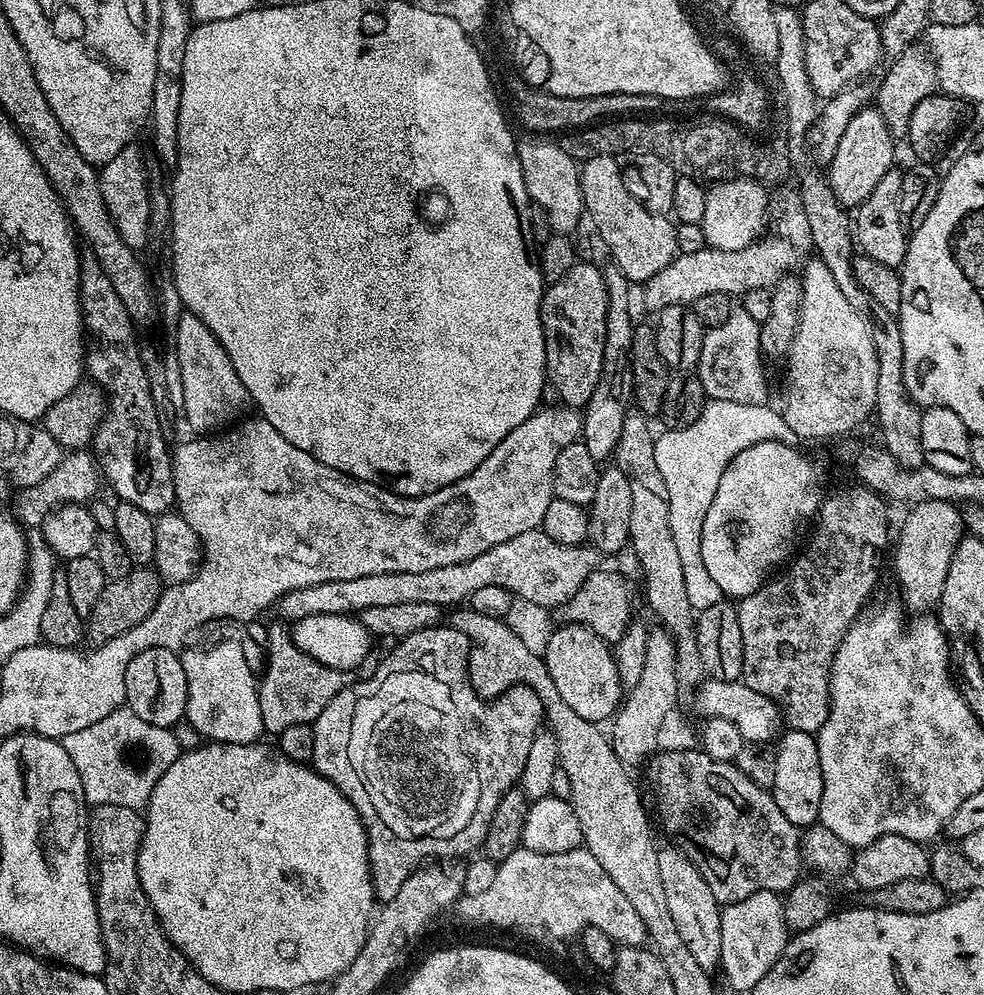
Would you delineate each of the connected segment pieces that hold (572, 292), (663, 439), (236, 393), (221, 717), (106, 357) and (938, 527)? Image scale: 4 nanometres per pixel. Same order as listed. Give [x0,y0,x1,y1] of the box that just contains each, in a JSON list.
[[540,263,608,410],[654,400,797,613],[176,311,253,436],[183,640,265,744],[78,258,176,518],[896,501,966,614]]

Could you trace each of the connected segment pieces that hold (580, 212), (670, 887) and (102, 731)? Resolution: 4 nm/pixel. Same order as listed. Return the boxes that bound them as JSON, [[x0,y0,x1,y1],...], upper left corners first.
[[516,134,585,234],[658,847,722,974],[62,706,182,810]]

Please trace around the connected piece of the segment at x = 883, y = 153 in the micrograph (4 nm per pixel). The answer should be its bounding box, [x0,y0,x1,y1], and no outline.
[826,106,897,210]

